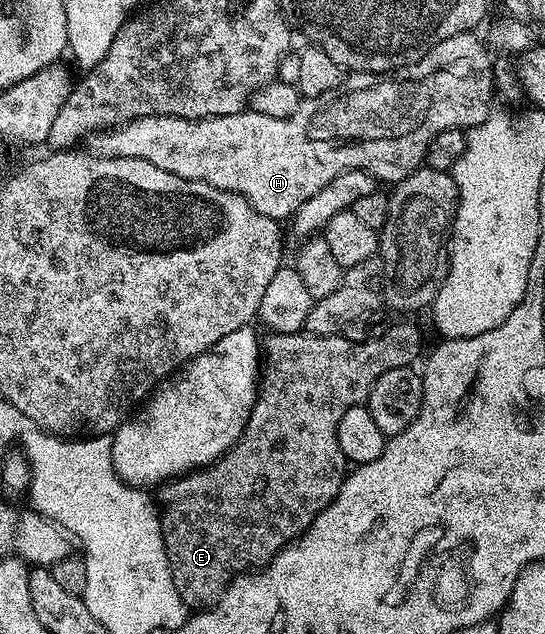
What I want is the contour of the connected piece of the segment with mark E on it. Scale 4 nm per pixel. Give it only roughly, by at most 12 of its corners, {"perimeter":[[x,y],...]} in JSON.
{"perimeter":[[271,333],[216,462],[159,485],[180,600],[214,605],[340,492],[338,425],[422,334]]}

